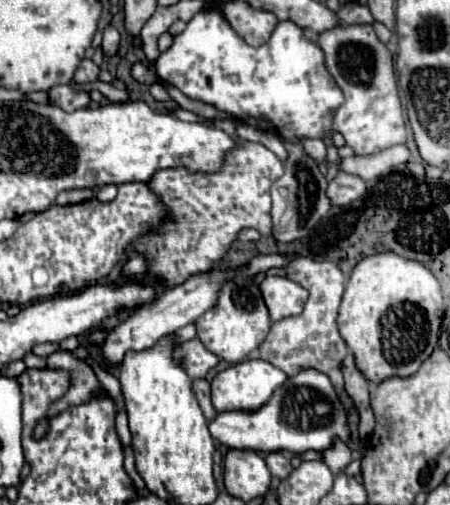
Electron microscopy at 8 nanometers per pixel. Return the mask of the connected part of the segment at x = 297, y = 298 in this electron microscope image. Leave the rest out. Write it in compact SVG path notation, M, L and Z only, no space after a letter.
M267 276L259 284L259 290L263 294L263 300L269 308L269 316L273 322L301 314L303 304L309 296L309 292L303 286L285 276Z

